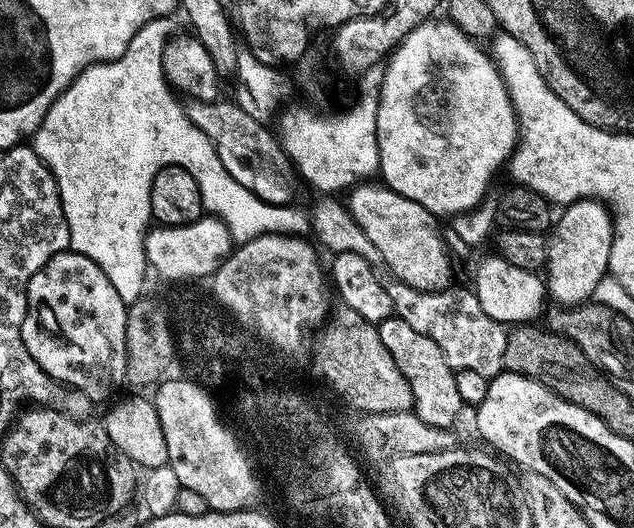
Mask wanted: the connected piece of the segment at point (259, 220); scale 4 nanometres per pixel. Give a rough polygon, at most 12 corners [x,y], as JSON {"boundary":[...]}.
{"boundary":[[165,24],[85,67],[30,139],[71,250],[125,305],[164,167],[237,244],[307,214],[234,181],[168,86]]}

